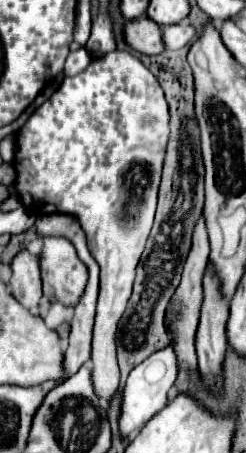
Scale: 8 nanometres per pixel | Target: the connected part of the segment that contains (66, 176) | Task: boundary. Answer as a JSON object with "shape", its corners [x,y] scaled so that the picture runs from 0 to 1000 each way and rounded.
{"shape":[[[455,113],[382,130],[333,161],[260,170],[252,188],[122,254],[65,302],[65,417],[98,457],[146,466],[146,475],[268,470],[317,479],[358,528],[358,550],[407,585],[407,656],[374,748],[374,845],[390,872],[431,890],[472,868],[488,841],[463,762],[472,717],[528,660],[545,594],[585,554],[634,466],[650,369],[683,316],[683,232],[667,201],[537,117]]]}

